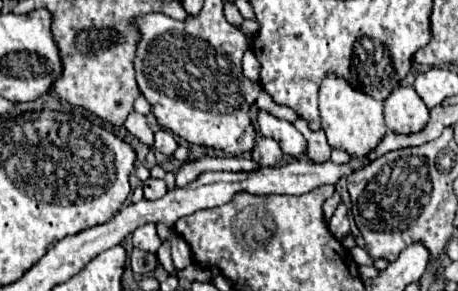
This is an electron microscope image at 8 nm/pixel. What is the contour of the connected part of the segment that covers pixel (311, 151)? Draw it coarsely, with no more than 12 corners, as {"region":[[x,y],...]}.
{"region":[[303,118],[295,128],[307,140],[307,158],[323,162],[331,156],[331,146],[323,130],[313,132]]}

